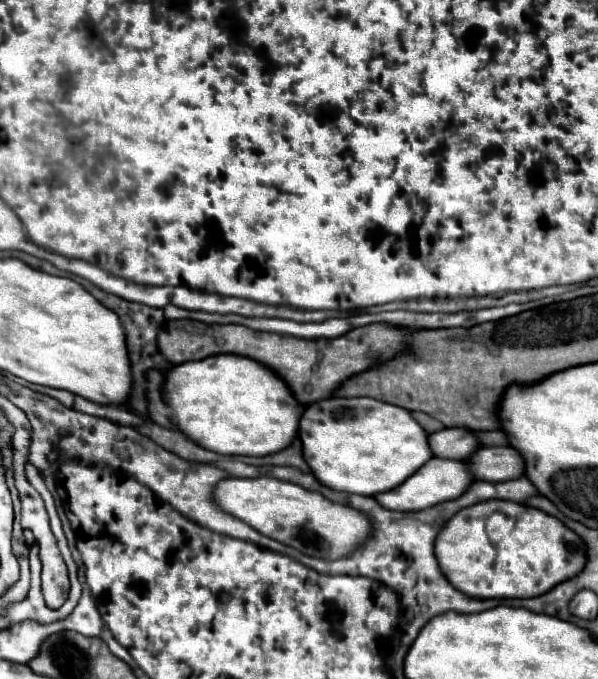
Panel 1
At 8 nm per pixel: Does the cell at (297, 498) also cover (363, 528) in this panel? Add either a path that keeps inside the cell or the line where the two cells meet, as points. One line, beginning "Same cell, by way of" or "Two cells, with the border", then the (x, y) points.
Same cell, by way of (327, 523)

